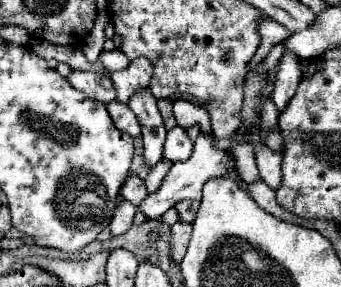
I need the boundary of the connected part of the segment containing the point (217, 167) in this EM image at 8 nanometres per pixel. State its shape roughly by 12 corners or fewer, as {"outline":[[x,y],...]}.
{"outline":[[200,133],[192,157],[174,163],[140,211],[160,219],[184,199],[200,199],[206,181],[232,163],[216,137]]}

